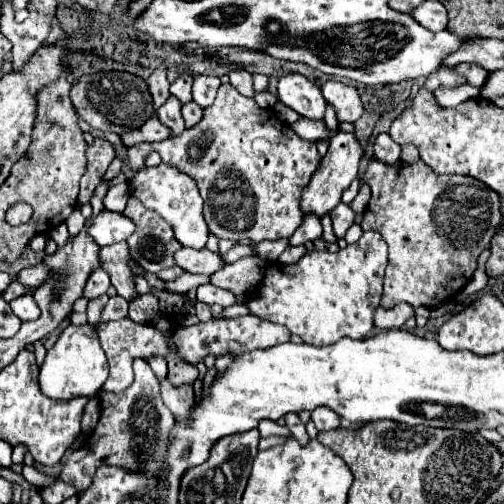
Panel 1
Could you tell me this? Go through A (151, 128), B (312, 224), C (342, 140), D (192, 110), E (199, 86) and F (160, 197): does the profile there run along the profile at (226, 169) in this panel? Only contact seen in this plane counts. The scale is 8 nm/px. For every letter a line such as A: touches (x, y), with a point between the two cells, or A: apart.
A: touches (148, 142)
B: touches (298, 227)
C: touches (307, 185)
D: touches (198, 121)
E: touches (214, 97)
F: touches (197, 189)

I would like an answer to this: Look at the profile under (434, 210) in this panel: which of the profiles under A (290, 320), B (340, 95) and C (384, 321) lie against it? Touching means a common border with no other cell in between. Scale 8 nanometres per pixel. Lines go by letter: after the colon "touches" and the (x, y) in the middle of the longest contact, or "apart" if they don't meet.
A: touches (387, 257)
B: apart
C: touches (397, 304)

